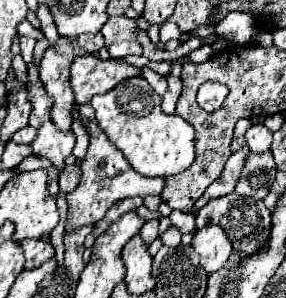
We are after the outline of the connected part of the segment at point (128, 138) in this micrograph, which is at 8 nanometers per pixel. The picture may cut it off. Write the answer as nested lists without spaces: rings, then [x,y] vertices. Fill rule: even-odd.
[[[140,76],[126,80],[102,96],[92,98],[96,120],[108,138],[120,148],[132,168],[144,176],[174,176],[190,168],[196,156],[194,128],[184,118],[164,114],[160,110],[160,96]]]

